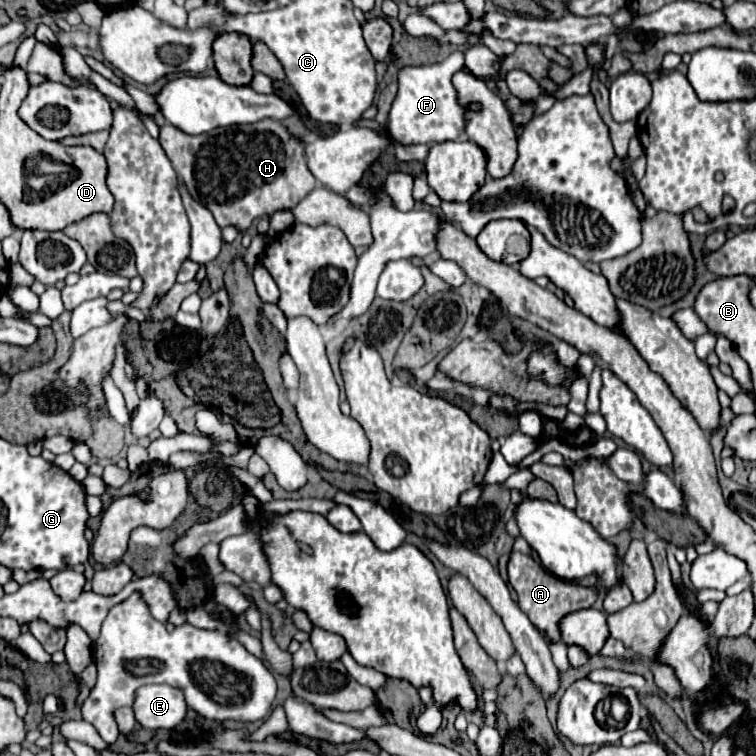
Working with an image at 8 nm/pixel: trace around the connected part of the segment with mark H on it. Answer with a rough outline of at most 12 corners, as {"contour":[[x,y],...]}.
{"contour":[[279,121],[159,143],[219,227],[245,231],[317,185]]}

